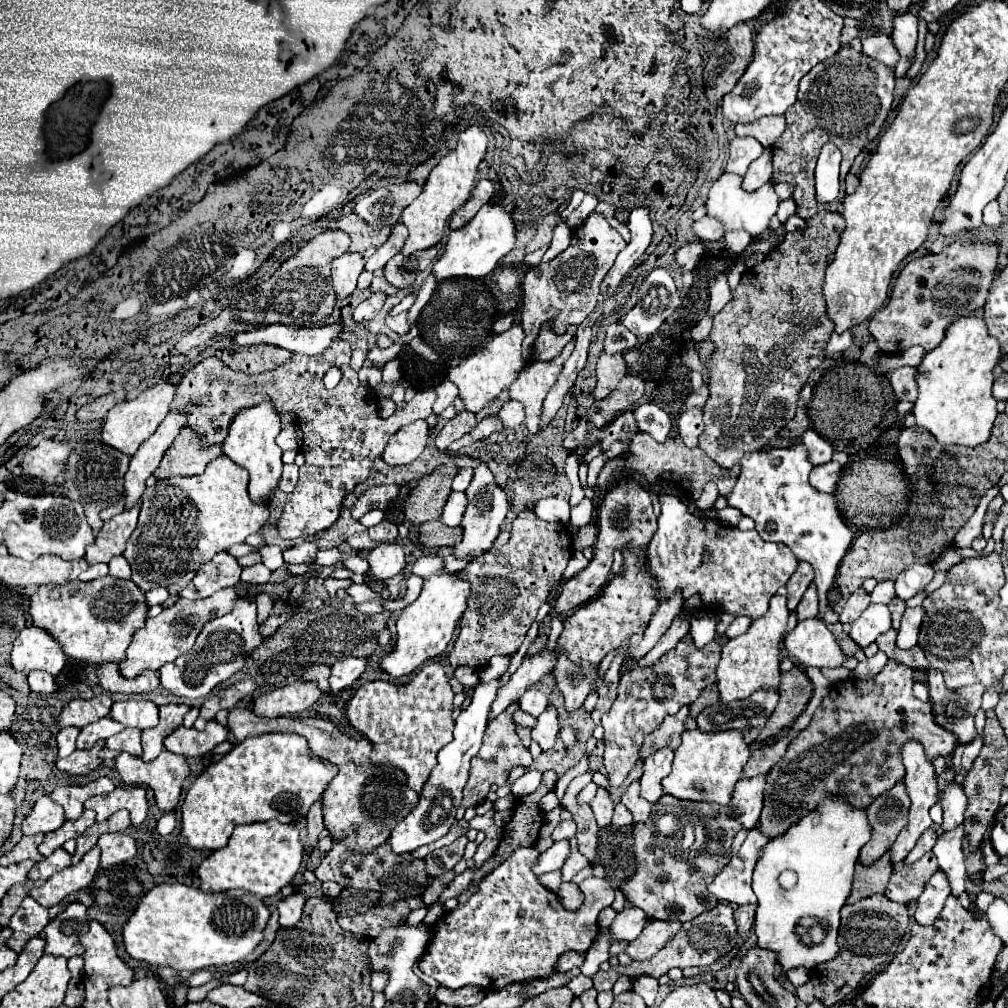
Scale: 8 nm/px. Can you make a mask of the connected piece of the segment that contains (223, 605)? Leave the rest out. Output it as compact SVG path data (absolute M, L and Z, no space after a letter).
M224 588L202 600L180 598L174 606L162 610L156 618L148 618L146 624L134 632L132 644L126 650L126 658L124 658L124 662L118 664L122 676L136 678L144 670L160 670L160 666L164 666L166 662L174 662L180 654L186 654L194 646L194 640L200 634L202 626L218 616L228 614L234 606L236 596L238 594L234 592L234 588Z

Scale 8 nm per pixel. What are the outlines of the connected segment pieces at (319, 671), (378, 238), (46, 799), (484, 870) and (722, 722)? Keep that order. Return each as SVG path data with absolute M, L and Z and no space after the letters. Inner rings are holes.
M314 664L314 666L308 666L304 670L304 674L300 676L304 682L316 682L320 686L322 692L330 692L330 686L328 686L328 676L330 676L330 666L326 664Z
M348 214L336 222L336 228L346 232L350 236L350 250L348 252L364 252L366 248L382 246L390 236L390 226L384 230L374 230L364 220L360 220L356 214Z
M40 796L36 804L32 806L30 814L22 820L22 834L48 834L58 830L64 824L64 810L56 802L50 800L50 796Z
M552 770L544 772L540 786L538 786L532 794L528 794L528 796L524 796L524 798L518 800L518 806L514 808L512 820L504 826L504 840L500 842L496 854L494 854L492 858L488 858L488 860L474 872L474 880L472 880L470 890L464 892L464 894L458 898L458 902L466 902L466 900L474 894L476 886L480 884L480 880L482 880L486 874L490 874L496 866L500 866L514 850L524 848L524 846L532 846L532 844L536 842L538 832L540 832L540 826L542 826L542 820L544 820L544 814L540 812L538 804L540 804L540 798L542 798L544 794L548 794L548 792L554 790L556 780L558 780L556 772L552 772Z
M758 690L746 700L730 702L726 706L714 704L700 712L696 718L698 728L704 732L718 732L718 730L744 730L744 728L764 728L766 720L774 712L778 704L776 690Z

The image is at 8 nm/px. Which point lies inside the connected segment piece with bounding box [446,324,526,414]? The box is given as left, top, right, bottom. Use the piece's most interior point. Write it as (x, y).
(480, 378)

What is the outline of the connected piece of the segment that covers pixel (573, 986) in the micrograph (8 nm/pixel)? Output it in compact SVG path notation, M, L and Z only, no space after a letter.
M578 974L578 976L576 976L576 978L572 978L566 986L572 990L572 994L574 994L574 996L582 996L582 992L586 992L588 988L592 988L592 978Z

